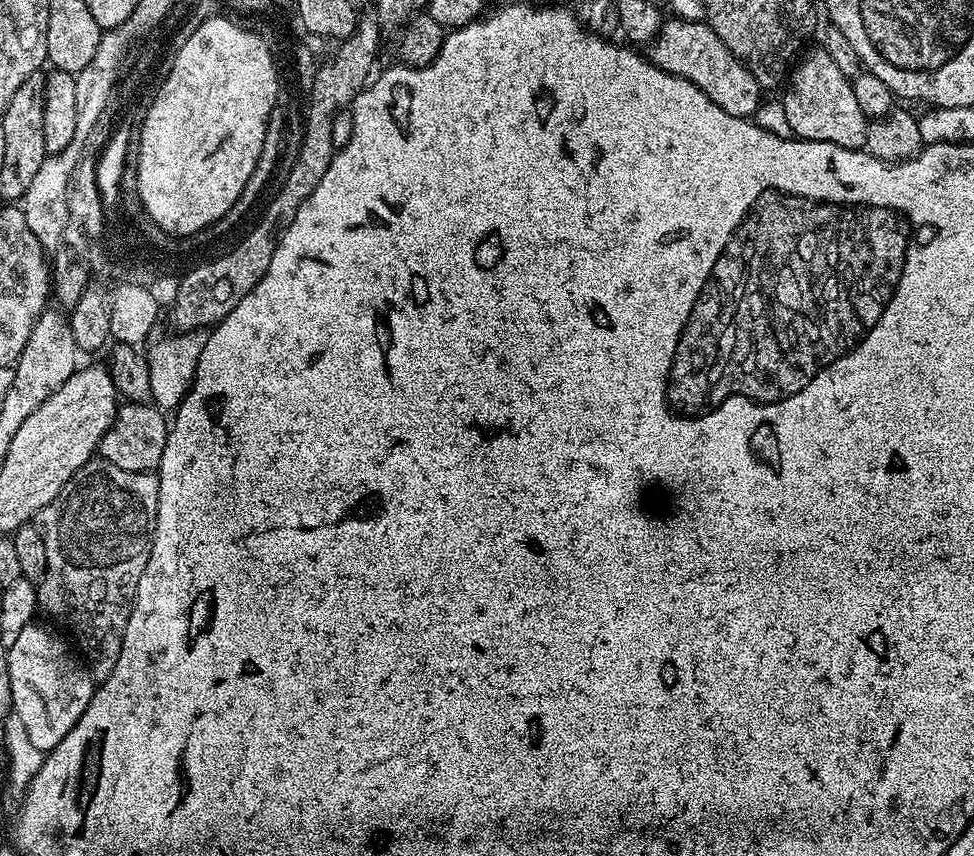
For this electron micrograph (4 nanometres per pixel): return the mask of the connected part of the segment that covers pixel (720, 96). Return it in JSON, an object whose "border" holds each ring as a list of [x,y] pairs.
{"border":[[[665,19],[660,33],[650,44],[650,59],[662,70],[674,74],[678,78],[686,78],[694,86],[698,86],[726,114],[734,114],[745,118],[755,117],[756,107],[760,104],[762,89],[755,81],[743,60],[735,56],[718,38],[718,34],[706,22],[698,20]]]}

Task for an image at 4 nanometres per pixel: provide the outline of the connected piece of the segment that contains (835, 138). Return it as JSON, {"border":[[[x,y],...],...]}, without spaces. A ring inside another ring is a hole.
{"border":[[[816,46],[813,52],[807,52],[795,61],[786,80],[788,89],[784,92],[784,120],[788,123],[787,131],[798,140],[830,142],[843,148],[863,149],[870,120],[864,116],[854,98],[852,80],[838,70],[834,58],[830,58],[823,47]]]}

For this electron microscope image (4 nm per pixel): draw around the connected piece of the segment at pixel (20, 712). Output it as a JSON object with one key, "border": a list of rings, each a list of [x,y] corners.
{"border":[[[33,622],[25,626],[18,638],[8,645],[12,711],[22,718],[31,742],[45,754],[56,748],[66,734],[70,734],[78,718],[82,718],[86,706],[90,706],[94,691],[92,675],[81,657],[73,651],[69,641],[60,636],[55,636],[39,622]]]}

